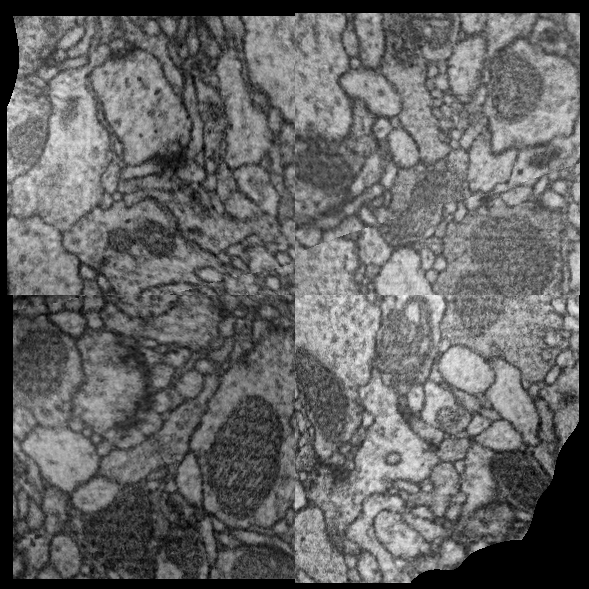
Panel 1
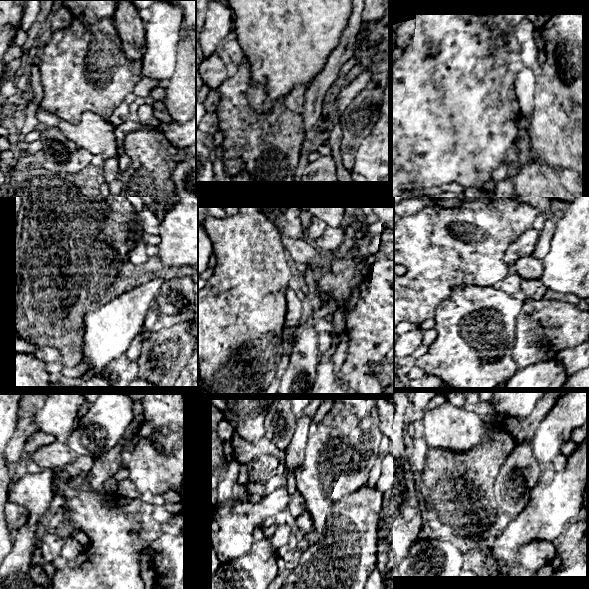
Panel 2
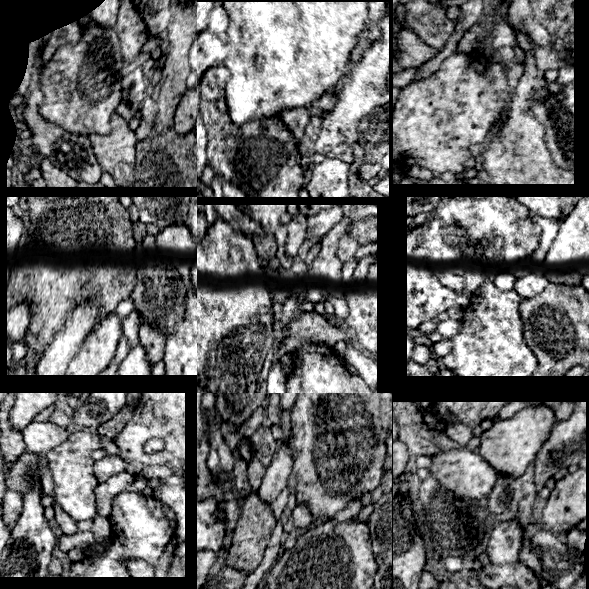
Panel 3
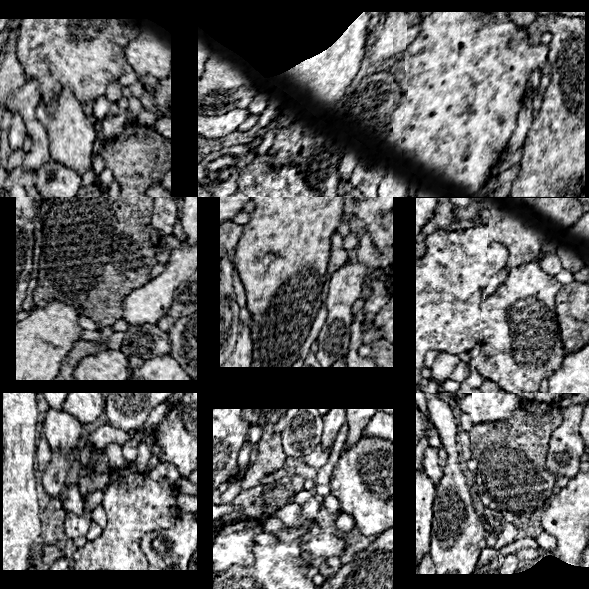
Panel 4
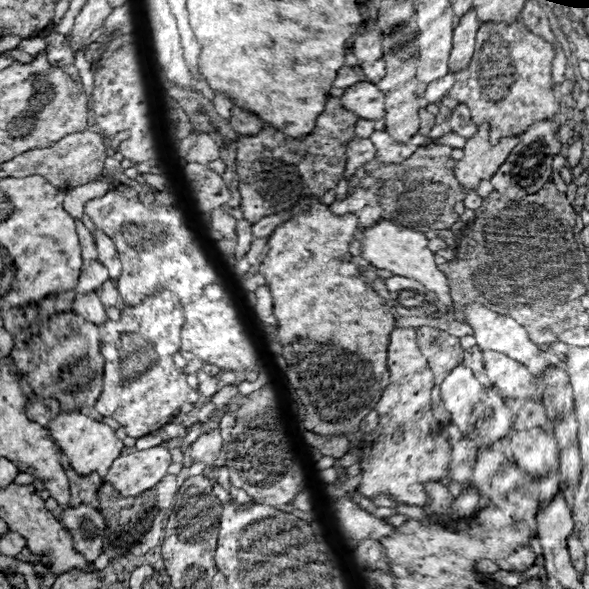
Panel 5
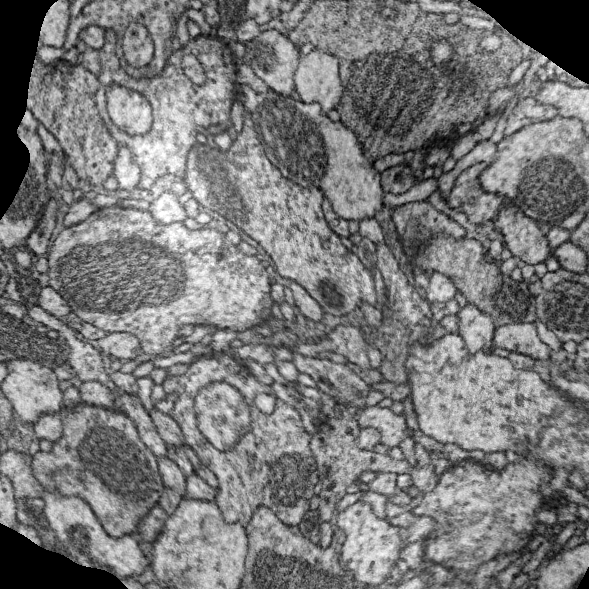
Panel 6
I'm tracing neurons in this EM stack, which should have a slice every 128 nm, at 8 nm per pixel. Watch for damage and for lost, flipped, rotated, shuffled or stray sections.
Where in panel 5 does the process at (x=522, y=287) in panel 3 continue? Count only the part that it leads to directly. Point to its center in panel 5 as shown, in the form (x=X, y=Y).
(x=88, y=306)

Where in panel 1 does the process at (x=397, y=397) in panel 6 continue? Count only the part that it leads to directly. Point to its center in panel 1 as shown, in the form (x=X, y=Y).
(x=290, y=142)

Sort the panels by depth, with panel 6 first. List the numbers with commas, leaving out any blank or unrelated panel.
6, 1, 3, 5, 2, 4

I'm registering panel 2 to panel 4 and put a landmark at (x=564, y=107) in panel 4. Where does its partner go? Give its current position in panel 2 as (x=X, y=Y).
(x=567, y=91)

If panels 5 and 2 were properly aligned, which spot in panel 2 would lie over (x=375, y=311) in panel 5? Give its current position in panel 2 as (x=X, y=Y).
(x=204, y=331)

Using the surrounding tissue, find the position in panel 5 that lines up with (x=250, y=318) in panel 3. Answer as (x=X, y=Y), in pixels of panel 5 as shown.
(x=308, y=351)

